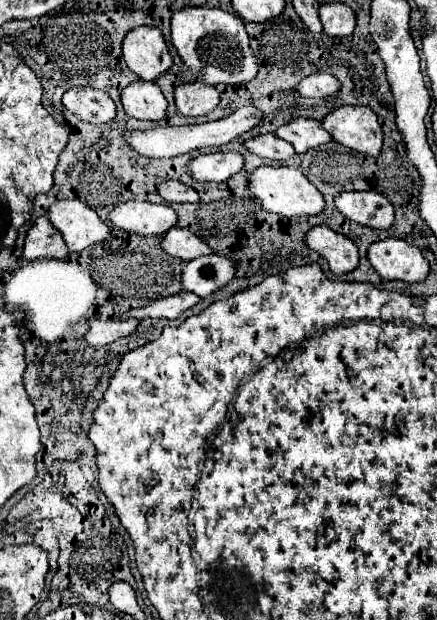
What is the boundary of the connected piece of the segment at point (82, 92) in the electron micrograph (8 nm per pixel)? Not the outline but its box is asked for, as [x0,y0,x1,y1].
[62,86,116,124]

